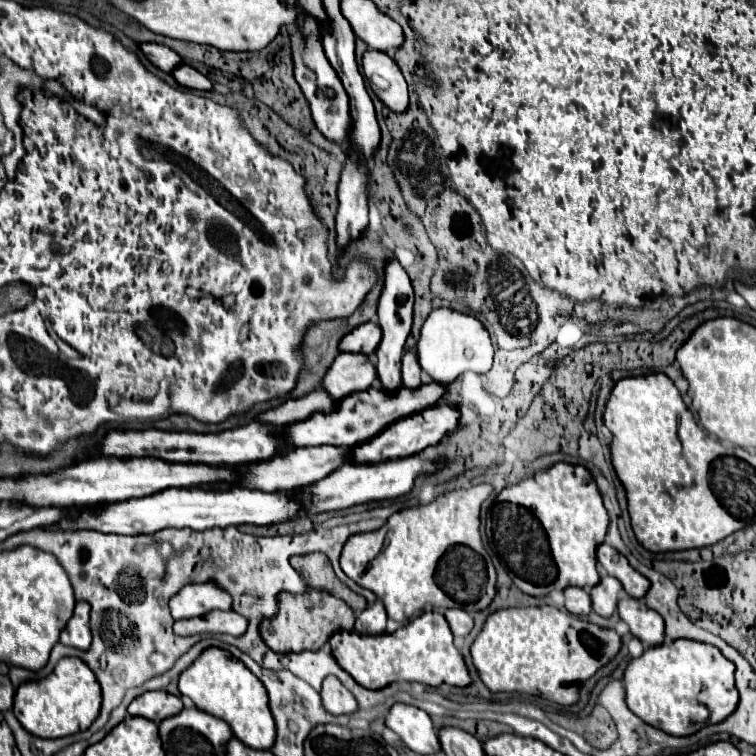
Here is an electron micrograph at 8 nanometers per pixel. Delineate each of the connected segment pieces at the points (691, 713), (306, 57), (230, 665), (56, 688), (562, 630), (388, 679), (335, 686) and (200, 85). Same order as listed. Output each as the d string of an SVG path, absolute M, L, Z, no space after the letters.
M676 640L670 646L648 648L640 658L634 658L624 672L626 704L628 708L654 728L660 728L672 736L690 736L706 724L718 724L730 716L738 706L738 690L734 686L734 664L710 644L696 640Z
M302 12L298 14L298 30L292 36L292 54L294 54L294 76L304 92L304 96L310 102L314 122L318 130L332 142L340 144L342 150L348 148L348 132L350 132L350 106L348 106L348 96L346 90L342 88L342 82L338 80L338 74L330 66L330 62L324 56L322 42L318 36L318 24L310 18L304 16Z
M206 648L198 660L180 674L178 688L200 710L230 724L234 736L254 750L270 750L276 740L276 724L268 706L264 684L232 654L220 648Z
M68 656L56 664L48 678L22 684L16 690L12 712L26 732L32 732L38 738L64 738L88 730L98 718L100 704L102 692L94 672L90 672L88 664L84 664L80 658Z
M554 606L506 608L488 616L472 644L472 660L492 692L520 692L572 706L580 700L580 684L614 660L620 646L616 630L600 628Z
M426 612L406 628L394 634L362 636L358 632L340 632L330 638L332 652L338 664L360 684L370 690L380 690L392 682L420 682L426 686L468 686L470 674L460 650L454 646L454 638L446 618L440 612Z
M336 676L324 678L320 694L322 694L324 708L334 716L354 714L358 710L358 702L354 700L354 696L348 692L348 688L344 688L344 684Z
M180 66L172 72L172 76L176 78L178 84L186 86L186 88L194 88L194 90L212 90L212 82L200 74L198 70L194 70L192 66Z

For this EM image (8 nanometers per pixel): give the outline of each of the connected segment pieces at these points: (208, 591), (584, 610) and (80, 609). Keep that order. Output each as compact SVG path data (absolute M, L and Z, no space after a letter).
M214 582L206 584L188 584L172 600L170 610L174 620L204 616L212 610L230 610L232 598L226 596Z
M566 588L566 610L576 616L588 616L592 612L592 600L586 588Z
M78 602L74 608L74 616L66 624L66 628L60 634L60 642L64 646L72 646L78 650L90 648L92 634L90 634L90 604Z

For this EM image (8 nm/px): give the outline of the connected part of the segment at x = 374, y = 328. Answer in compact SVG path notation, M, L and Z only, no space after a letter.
M366 322L358 328L354 328L350 334L344 336L340 350L342 352L362 352L362 354L372 354L380 342L382 330L374 322Z

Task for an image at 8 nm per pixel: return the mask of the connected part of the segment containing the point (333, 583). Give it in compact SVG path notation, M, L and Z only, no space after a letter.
M314 552L314 554L306 554L306 556L292 556L290 564L298 570L298 574L306 580L306 584L310 588L324 590L324 592L330 592L332 596L342 598L356 612L366 608L366 600L362 596L358 596L356 592L352 592L346 584L342 584L336 578L336 574L330 566L330 560L326 560L326 554Z

